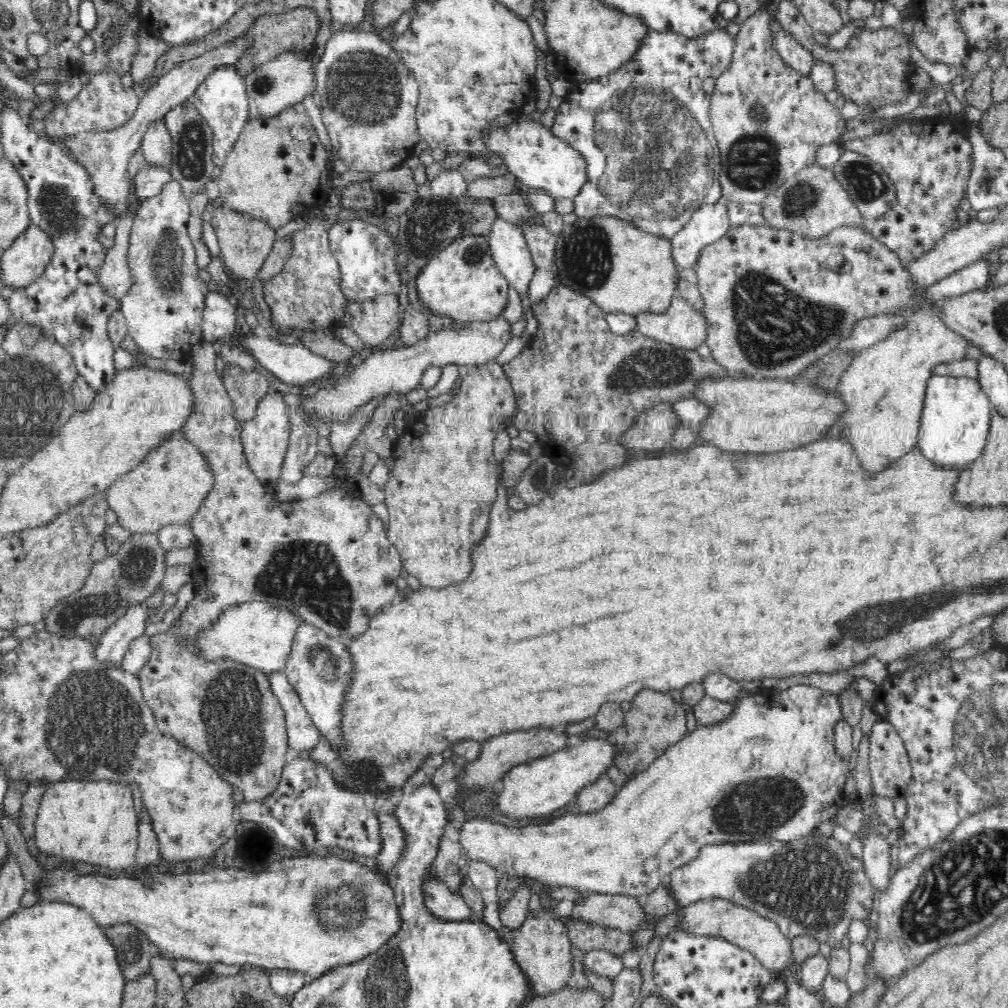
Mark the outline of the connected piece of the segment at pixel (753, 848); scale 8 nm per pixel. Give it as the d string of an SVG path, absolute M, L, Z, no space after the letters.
M814 832L808 837L794 839L793 841L788 842L758 840L752 842L722 843L703 846L694 860L675 868L669 874L665 882L665 888L667 889L668 896L673 898L673 901L678 904L679 907L688 906L705 898L723 898L734 901L736 904L756 910L756 912L760 913L765 918L770 918L775 922L778 922L784 934L791 939L800 934L810 934L811 936L814 936L820 944L827 943L831 949L838 949L841 946L842 940L848 935L852 920L860 920L868 925L871 924L875 892L870 880L865 876L862 861L852 857L852 853L848 851L848 846L842 845L832 836L824 837L823 835L820 835L819 832Z

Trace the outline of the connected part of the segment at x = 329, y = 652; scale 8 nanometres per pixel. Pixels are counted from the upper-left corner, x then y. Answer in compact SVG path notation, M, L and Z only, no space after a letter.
M302 622L282 671L322 740L327 742L334 754L342 754L348 750L342 724L345 718L346 694L350 693L350 686L353 686L354 670L356 665L347 641Z

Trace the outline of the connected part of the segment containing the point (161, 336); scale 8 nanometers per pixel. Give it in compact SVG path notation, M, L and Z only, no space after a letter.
M172 179L163 186L158 196L138 202L131 222L128 238L130 246L126 253L131 285L120 299L120 307L127 322L127 334L141 352L150 357L185 360L192 354L193 347L203 342L201 322L206 296L211 291L198 272L195 249L187 231L187 224L191 221L189 212L189 199L183 193L180 183Z

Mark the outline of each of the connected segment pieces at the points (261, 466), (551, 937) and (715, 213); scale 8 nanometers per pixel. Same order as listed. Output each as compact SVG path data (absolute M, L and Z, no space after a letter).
M279 390L269 391L267 394L260 399L258 408L255 411L255 415L247 421L240 423L241 427L241 440L243 443L244 453L247 461L249 462L249 468L252 473L263 483L264 486L269 488L275 482L281 478L281 469L286 461L288 450L290 447L290 433L291 433L291 422L287 415L287 406L282 398L282 393Z
M540 905L536 912L528 909L525 916L522 926L508 927L503 924L499 930L502 931L502 938L511 947L516 962L529 978L534 997L546 997L571 985L573 945L569 939L567 924L556 908Z
M706 203L705 205L699 206L698 210L691 214L691 220L682 230L678 230L678 234L672 240L673 242L673 255L677 261L679 268L694 267L695 259L698 258L699 251L709 243L717 242L726 231L729 229L731 222L727 215L727 205L722 203Z

